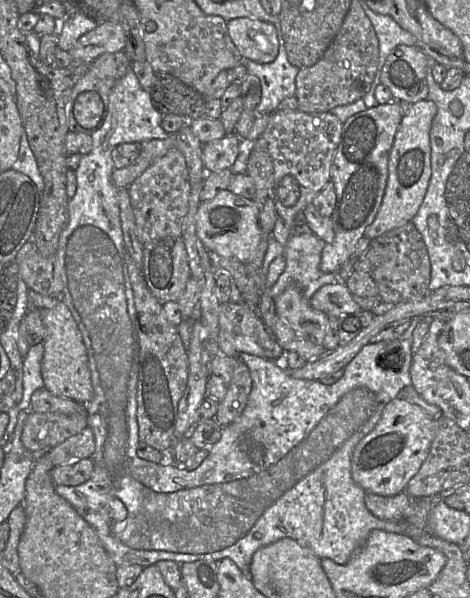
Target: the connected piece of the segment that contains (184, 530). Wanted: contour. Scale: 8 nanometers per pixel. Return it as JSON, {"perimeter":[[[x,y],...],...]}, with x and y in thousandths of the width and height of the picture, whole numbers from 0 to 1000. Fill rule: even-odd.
{"perimeter":[[[277,115],[270,120],[270,124],[260,132],[255,132],[249,137],[249,140],[243,144],[243,147],[238,149],[238,152],[232,159],[230,182],[228,182],[223,197],[219,201],[219,206],[213,211],[213,214],[209,214],[194,224],[198,247],[187,258],[174,259],[168,278],[160,284],[162,299],[164,299],[164,316],[162,316],[160,326],[147,334],[147,339],[145,339],[145,371],[126,396],[119,433],[123,436],[123,453],[128,455],[128,462],[134,470],[134,492],[136,492],[134,505],[143,510],[143,513],[151,520],[151,523],[166,543],[166,548],[172,555],[177,574],[185,585],[187,610],[189,610],[189,615],[194,620],[194,639],[196,639],[196,645],[198,645],[198,652],[200,652],[200,666],[185,676],[177,676],[177,677],[183,677],[183,684],[185,684],[185,691],[187,691],[187,712],[196,717],[198,726],[200,726],[202,754],[200,754],[198,761],[191,764],[198,771],[198,789],[196,789],[194,798],[183,806],[168,809],[164,813],[121,813],[119,811],[117,813],[119,824],[128,831],[136,833],[143,839],[147,839],[153,844],[153,848],[162,853],[162,856],[183,873],[187,873],[198,881],[217,913],[221,915],[221,918],[226,920],[226,923],[230,925],[230,928],[234,930],[234,933],[240,936],[240,940],[247,943],[249,948],[291,943],[306,950],[313,946],[330,945],[336,938],[343,938],[343,936],[366,936],[379,943],[387,943],[391,940],[413,940],[413,938],[421,938],[421,936],[466,940],[474,933],[487,933],[506,946],[506,950],[517,958],[521,958],[530,963],[530,952],[532,952],[532,945],[534,945],[534,938],[536,938],[536,931],[538,931],[540,925],[551,916],[572,911],[581,906],[587,906],[600,900],[621,900],[621,901],[630,903],[636,910],[657,916],[681,935],[700,933],[719,943],[736,943],[743,940],[743,936],[749,933],[749,930],[757,925],[757,921],[774,910],[774,906],[783,900],[785,893],[798,885],[817,886],[817,888],[832,890],[832,891],[864,895],[862,888],[864,888],[864,881],[870,878],[868,873],[813,870],[813,868],[798,865],[781,851],[777,839],[774,839],[777,819],[768,813],[764,813],[749,799],[747,766],[749,766],[749,758],[751,758],[755,746],[766,739],[768,734],[772,734],[783,724],[787,724],[796,717],[796,714],[809,702],[813,687],[819,682],[819,679],[830,671],[845,666],[851,654],[860,647],[877,644],[872,617],[874,617],[877,602],[879,602],[879,595],[881,595],[881,590],[877,587],[879,555],[881,555],[883,548],[887,547],[896,530],[881,530],[874,535],[874,542],[872,542],[870,548],[845,569],[811,570],[804,574],[781,574],[764,587],[764,590],[749,600],[749,604],[736,610],[736,614],[732,615],[734,620],[732,620],[730,629],[715,640],[711,640],[706,644],[691,644],[681,635],[655,635],[655,634],[626,632],[613,624],[611,615],[600,612],[596,605],[566,602],[551,595],[528,592],[528,590],[513,590],[506,595],[530,617],[530,622],[532,622],[532,627],[536,632],[536,652],[530,659],[526,676],[523,676],[515,692],[491,709],[472,714],[468,734],[443,753],[445,758],[443,758],[443,763],[436,766],[436,769],[415,786],[400,788],[400,786],[391,784],[389,781],[379,781],[379,779],[370,779],[370,778],[349,779],[334,773],[313,771],[313,769],[306,769],[306,768],[300,768],[298,764],[294,764],[291,746],[296,741],[296,731],[294,731],[294,706],[291,706],[289,694],[291,694],[291,639],[294,639],[294,589],[296,589],[296,574],[294,574],[291,557],[296,552],[296,542],[294,542],[291,530],[289,530],[289,515],[287,515],[287,507],[285,507],[285,493],[283,493],[281,477],[279,477],[277,465],[272,460],[270,428],[274,428],[274,425],[268,420],[264,401],[262,401],[262,388],[260,388],[257,368],[255,368],[255,348],[253,348],[253,341],[251,341],[251,318],[253,316],[243,311],[243,308],[238,306],[238,301],[236,301],[238,289],[245,284],[236,258],[238,258],[238,251],[255,241],[264,241],[264,239],[300,239],[302,241],[306,237],[315,237],[315,236],[328,234],[328,232],[357,231],[362,227],[362,224],[357,224],[343,211],[345,196],[347,196],[347,192],[340,187],[336,187],[321,174],[317,151],[309,151],[300,145],[283,117]],[[836,592],[845,594],[845,597],[840,600],[836,600],[832,595]],[[534,744],[545,744],[555,751],[555,754],[557,754],[555,771],[545,773],[545,771],[536,769],[532,766],[532,763],[528,761],[528,758],[523,756],[526,749],[532,747]]]}

